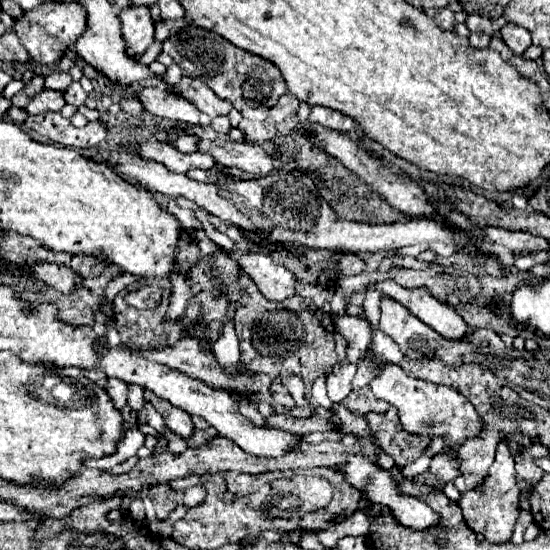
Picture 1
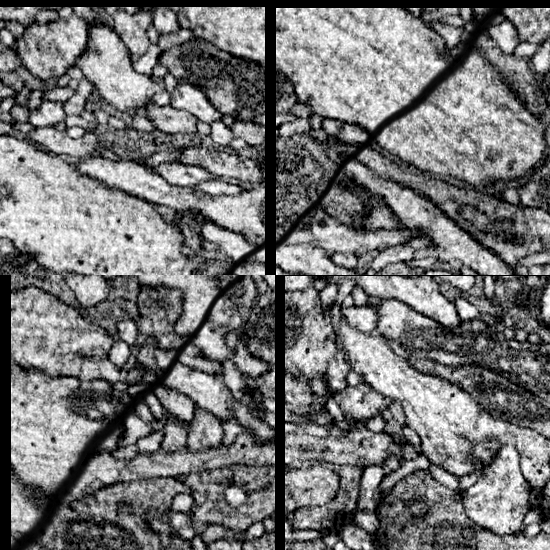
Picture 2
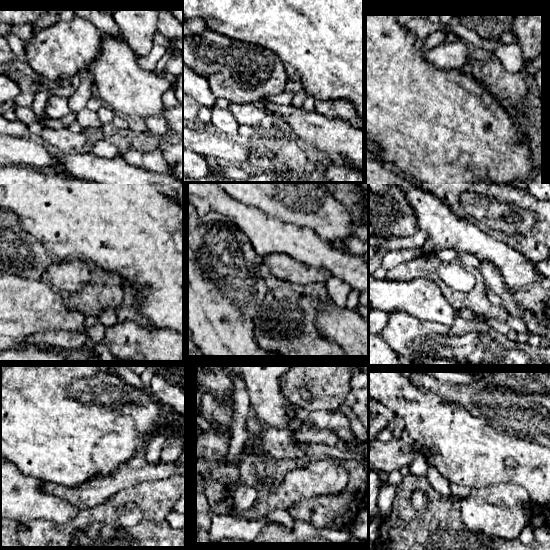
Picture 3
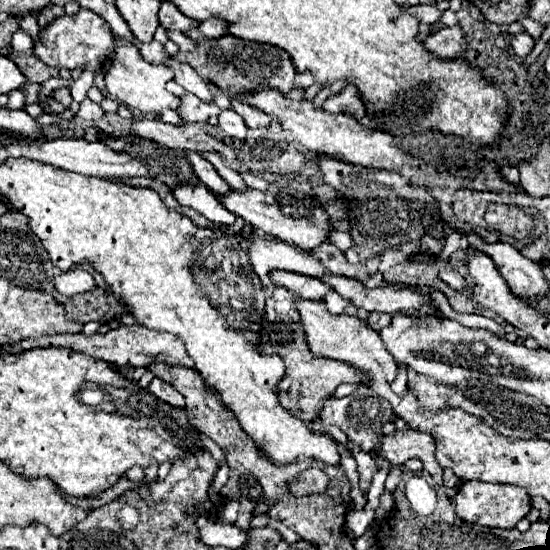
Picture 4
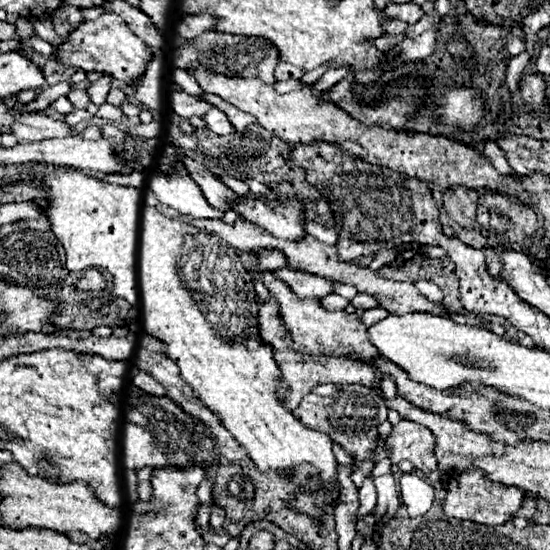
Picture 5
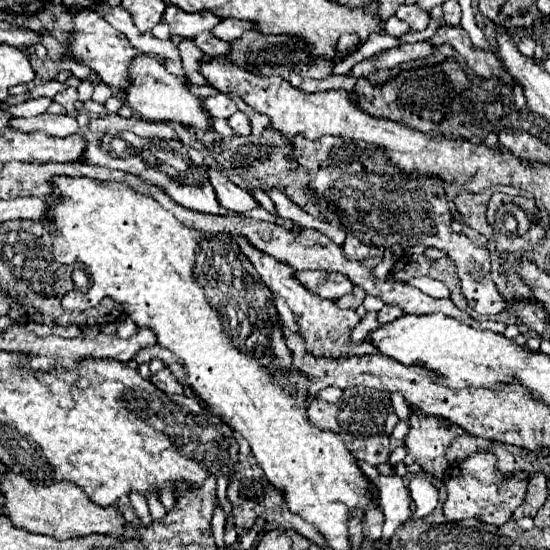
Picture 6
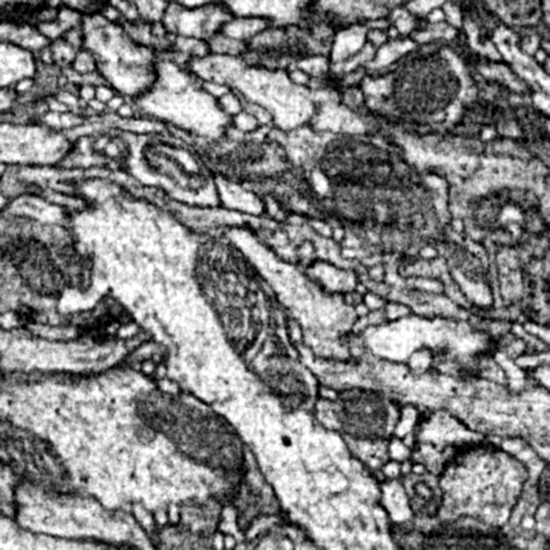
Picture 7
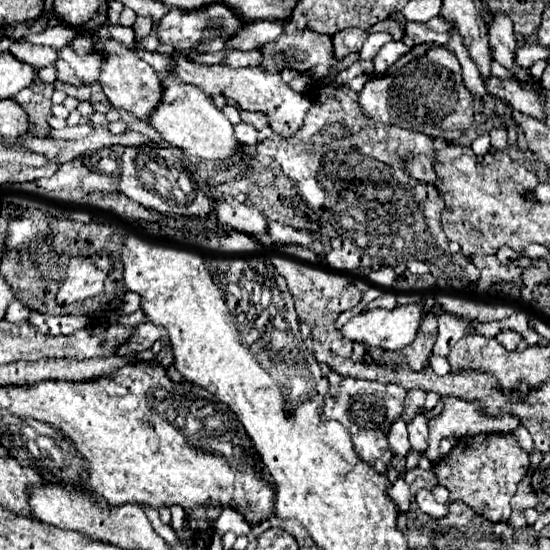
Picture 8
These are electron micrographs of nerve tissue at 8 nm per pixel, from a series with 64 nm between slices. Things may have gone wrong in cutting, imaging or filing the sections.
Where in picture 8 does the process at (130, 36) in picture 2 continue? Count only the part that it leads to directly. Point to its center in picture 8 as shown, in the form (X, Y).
(143, 7)

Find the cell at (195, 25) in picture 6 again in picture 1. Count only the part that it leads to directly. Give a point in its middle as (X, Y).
(171, 9)

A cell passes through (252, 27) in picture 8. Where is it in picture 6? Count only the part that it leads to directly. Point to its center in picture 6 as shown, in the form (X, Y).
(229, 30)

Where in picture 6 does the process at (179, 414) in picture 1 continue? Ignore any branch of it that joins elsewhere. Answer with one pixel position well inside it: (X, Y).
(163, 380)

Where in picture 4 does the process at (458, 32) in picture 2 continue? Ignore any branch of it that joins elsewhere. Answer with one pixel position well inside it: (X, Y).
(429, 14)

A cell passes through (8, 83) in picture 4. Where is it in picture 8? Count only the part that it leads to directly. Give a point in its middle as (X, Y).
(4, 77)

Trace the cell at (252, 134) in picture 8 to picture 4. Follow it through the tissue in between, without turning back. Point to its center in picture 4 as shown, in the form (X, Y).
(231, 123)

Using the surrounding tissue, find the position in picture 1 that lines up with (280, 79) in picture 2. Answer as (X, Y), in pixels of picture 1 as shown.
(274, 66)

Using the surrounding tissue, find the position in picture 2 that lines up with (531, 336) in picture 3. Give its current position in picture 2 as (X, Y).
(531, 334)

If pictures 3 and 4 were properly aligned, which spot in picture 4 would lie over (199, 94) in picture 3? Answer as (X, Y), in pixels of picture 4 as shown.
(204, 97)

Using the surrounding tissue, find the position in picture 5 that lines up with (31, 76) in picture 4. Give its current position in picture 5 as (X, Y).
(44, 78)

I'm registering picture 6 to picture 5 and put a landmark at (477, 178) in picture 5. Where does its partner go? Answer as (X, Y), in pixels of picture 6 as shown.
(486, 179)

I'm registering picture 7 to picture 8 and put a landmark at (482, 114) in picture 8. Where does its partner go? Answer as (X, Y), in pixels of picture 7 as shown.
(486, 102)

